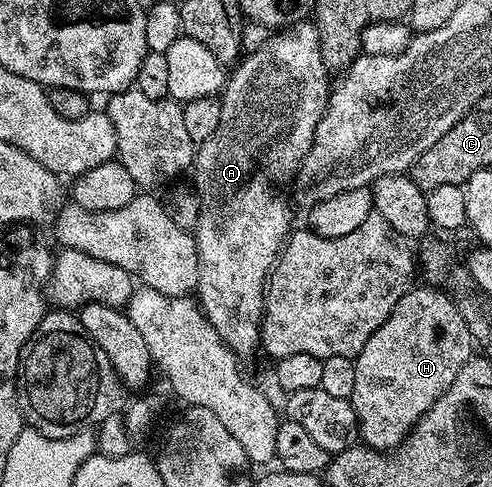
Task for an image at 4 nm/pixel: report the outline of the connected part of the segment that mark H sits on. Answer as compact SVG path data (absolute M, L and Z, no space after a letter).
M415 286L406 292L404 298L396 302L396 310L392 310L380 330L364 342L354 360L354 385L349 401L358 419L361 443L367 448L385 453L397 448L426 411L446 393L448 386L452 386L452 378L460 374L460 366L464 366L475 351L476 345L468 326L464 326L457 303L445 291L439 291Z

